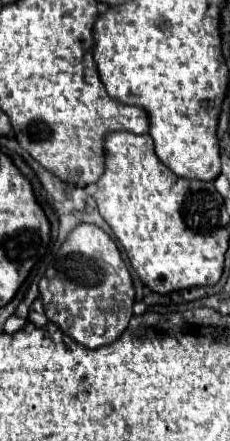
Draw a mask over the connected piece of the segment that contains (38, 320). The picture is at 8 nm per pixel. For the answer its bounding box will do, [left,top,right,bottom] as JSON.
[28,299,48,327]

